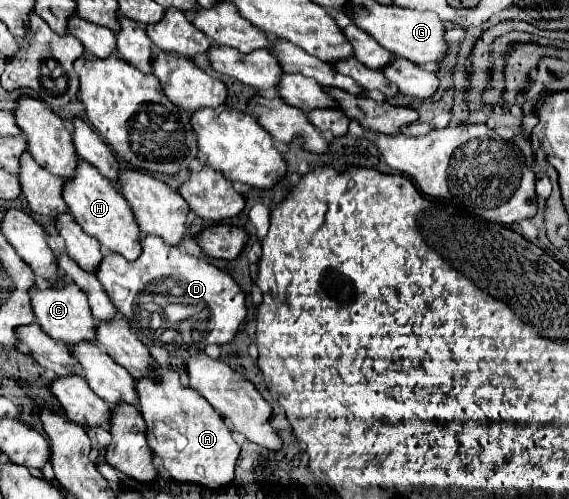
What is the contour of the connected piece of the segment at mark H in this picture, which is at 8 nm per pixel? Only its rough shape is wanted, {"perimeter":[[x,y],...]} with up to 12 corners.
{"perimeter":[[80,160],[64,202],[104,252],[130,262],[142,232],[122,192]]}

